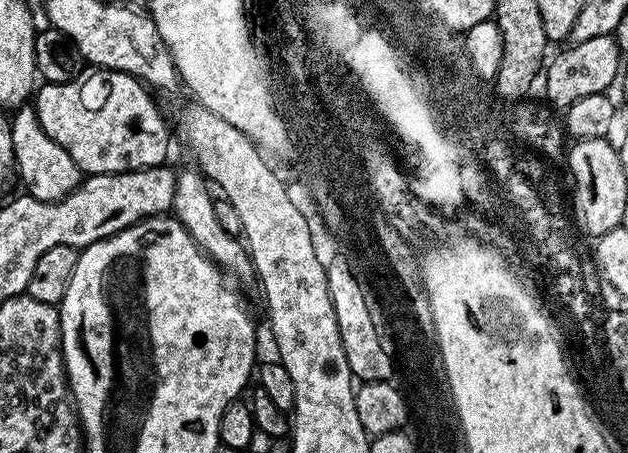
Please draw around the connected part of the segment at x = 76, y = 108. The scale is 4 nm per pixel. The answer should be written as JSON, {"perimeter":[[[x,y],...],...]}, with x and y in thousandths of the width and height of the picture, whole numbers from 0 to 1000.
{"perimeter":[[[151,148],[139,159],[96,188],[61,190],[53,238],[72,298],[104,325],[110,351],[139,386],[204,382],[261,362],[268,353],[266,276],[236,190],[193,152]]]}

